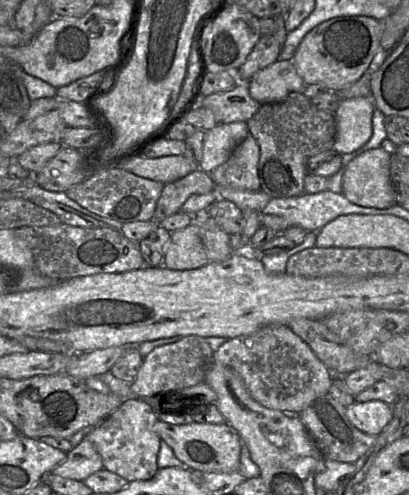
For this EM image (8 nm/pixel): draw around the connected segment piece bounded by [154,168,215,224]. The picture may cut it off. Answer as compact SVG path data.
M200 168L181 179L164 184L157 201L154 221L159 224L166 217L179 213L191 196L212 193L214 189L215 184L209 173Z

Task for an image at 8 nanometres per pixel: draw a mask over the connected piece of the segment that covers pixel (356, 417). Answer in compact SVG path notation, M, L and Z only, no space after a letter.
M379 400L354 401L347 407L348 420L359 430L378 436L393 418L392 406Z

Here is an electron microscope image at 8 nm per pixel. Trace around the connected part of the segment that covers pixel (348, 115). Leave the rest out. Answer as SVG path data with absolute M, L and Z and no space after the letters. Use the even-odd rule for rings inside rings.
M369 96L341 100L334 111L336 136L333 150L349 154L361 149L371 138L375 105Z

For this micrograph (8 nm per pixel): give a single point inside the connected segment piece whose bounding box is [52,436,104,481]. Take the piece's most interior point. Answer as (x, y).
(83, 460)

